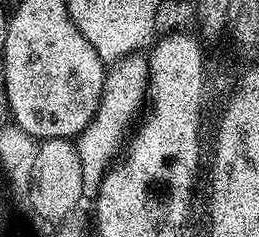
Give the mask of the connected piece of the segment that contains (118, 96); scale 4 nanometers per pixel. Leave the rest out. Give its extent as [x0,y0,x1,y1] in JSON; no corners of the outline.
[76,55,150,194]

